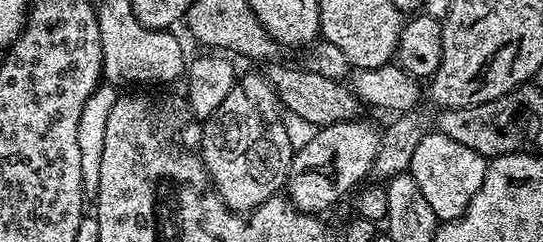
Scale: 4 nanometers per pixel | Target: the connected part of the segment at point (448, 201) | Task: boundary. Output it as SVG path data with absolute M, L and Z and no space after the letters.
M426 132L412 153L408 172L416 180L416 188L420 188L432 212L436 212L439 223L444 223L462 217L468 204L472 204L472 196L476 196L480 184L484 184L487 165L487 159L472 152L472 148L464 148L464 144L456 144L456 140L448 140L443 134Z

